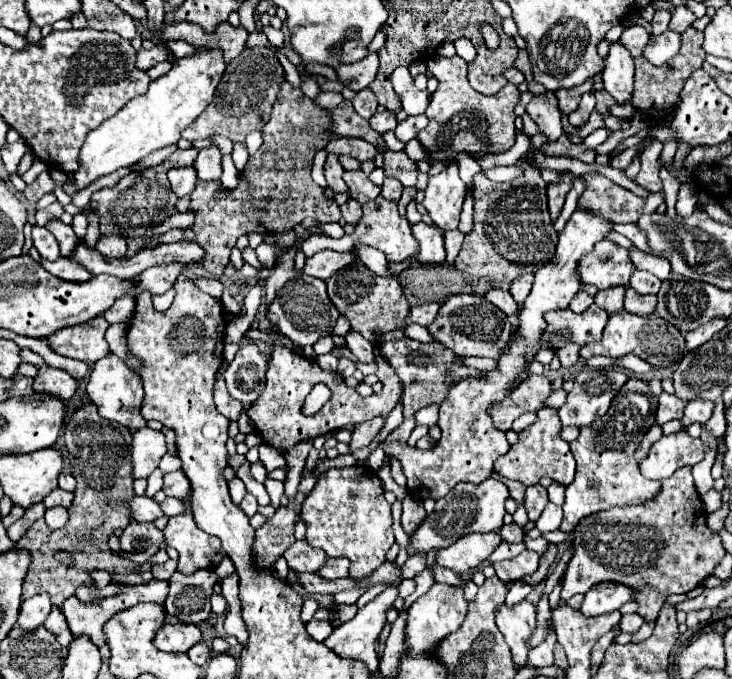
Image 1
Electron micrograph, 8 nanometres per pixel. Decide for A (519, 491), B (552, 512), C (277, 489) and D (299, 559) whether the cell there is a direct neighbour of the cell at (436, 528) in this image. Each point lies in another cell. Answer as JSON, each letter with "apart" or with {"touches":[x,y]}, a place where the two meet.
{"A":{"touches":[504,484]},"B":"apart","C":"apart","D":"apart"}

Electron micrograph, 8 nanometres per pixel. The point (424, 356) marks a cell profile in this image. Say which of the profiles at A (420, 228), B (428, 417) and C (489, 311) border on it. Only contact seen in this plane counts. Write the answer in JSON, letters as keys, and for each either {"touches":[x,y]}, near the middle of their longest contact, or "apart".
{"A":"apart","B":{"touches":[422,408]},"C":{"touches":[447,348]}}

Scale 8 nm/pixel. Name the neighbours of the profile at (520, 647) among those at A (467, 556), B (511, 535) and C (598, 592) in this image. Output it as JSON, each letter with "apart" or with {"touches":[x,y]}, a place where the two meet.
{"A":"apart","B":"apart","C":"apart"}

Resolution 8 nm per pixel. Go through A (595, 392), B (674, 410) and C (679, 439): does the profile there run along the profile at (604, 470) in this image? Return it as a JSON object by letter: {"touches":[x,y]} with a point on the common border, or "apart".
{"A":{"touches":[608,408]},"B":{"touches":[656,409]},"C":{"touches":[646,477]}}

